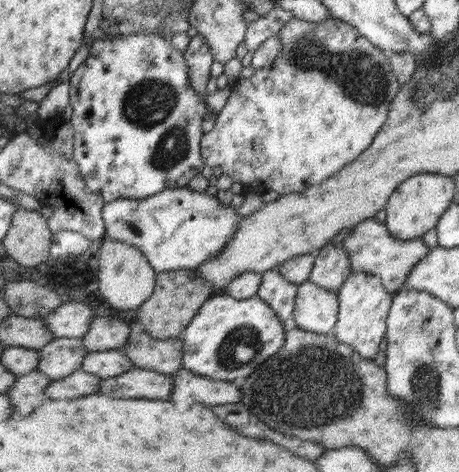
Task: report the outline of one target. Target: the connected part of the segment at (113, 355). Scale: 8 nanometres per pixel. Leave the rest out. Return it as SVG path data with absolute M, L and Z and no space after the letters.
M104 350L89 352L83 357L81 370L101 381L130 371L135 364L121 351Z

